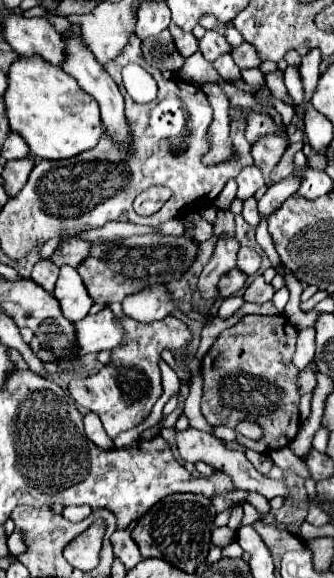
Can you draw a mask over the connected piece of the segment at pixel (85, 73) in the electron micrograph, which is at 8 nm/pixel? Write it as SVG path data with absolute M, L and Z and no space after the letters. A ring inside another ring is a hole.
M72 24L70 32L62 34L62 40L64 40L64 62L60 64L64 72L68 72L70 76L74 76L78 80L78 84L90 94L96 98L98 106L100 106L100 114L102 114L102 124L106 128L106 132L114 138L114 142L118 146L126 144L128 142L128 124L126 124L126 118L124 118L124 98L120 94L120 88L116 86L116 82L112 80L112 76L104 70L102 64L98 64L98 60L94 58L94 54L86 48L86 44L82 42L82 36L80 36L80 24Z

